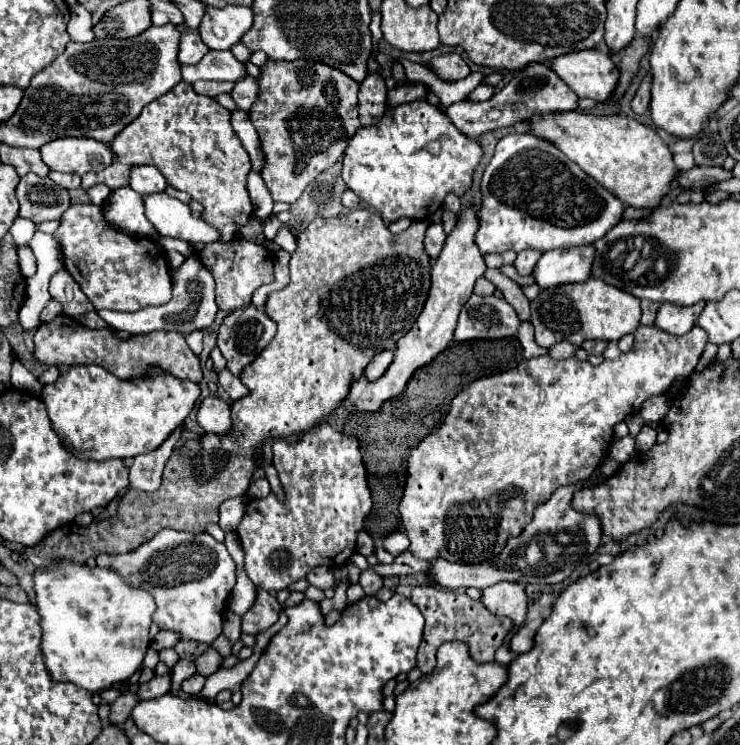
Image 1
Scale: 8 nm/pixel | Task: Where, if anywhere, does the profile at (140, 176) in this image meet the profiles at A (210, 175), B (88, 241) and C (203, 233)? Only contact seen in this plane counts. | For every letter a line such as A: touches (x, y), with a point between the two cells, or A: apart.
A: touches (147, 164)
B: apart
C: touches (153, 192)

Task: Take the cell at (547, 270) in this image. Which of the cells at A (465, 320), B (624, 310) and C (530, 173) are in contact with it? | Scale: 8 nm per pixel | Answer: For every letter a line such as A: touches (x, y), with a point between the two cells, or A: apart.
A: apart
B: touches (566, 283)
C: touches (567, 247)

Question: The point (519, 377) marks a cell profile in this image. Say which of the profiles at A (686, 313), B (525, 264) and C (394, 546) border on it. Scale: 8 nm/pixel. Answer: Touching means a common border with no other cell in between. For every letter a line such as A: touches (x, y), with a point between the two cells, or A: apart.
A: touches (673, 334)
B: apart
C: touches (408, 540)

